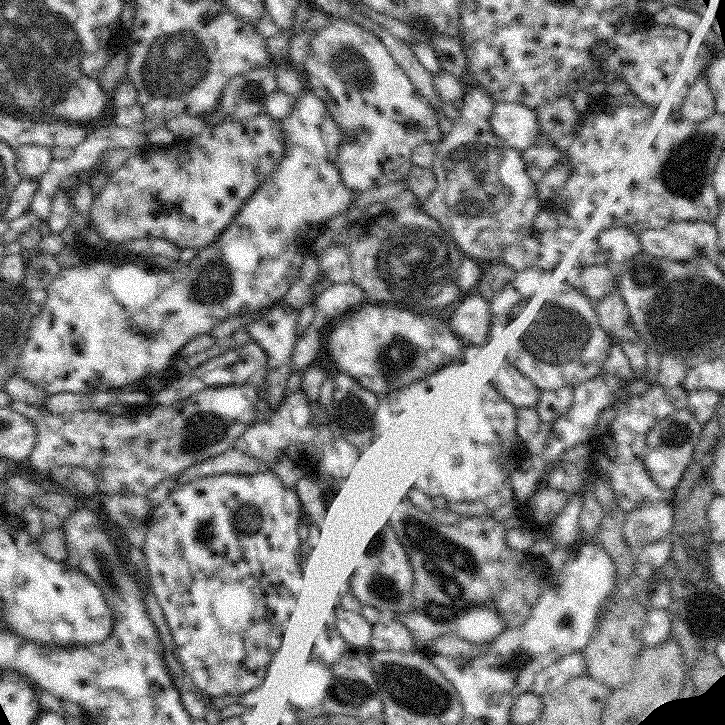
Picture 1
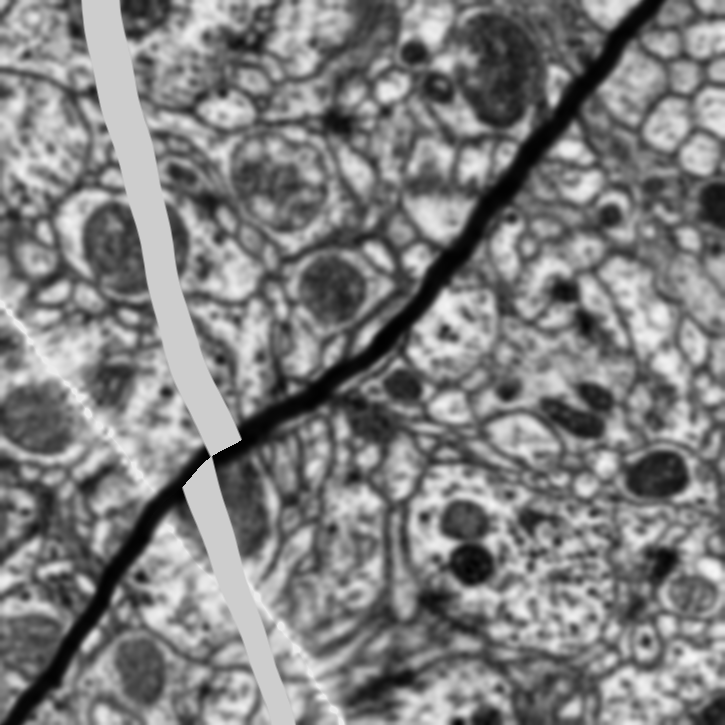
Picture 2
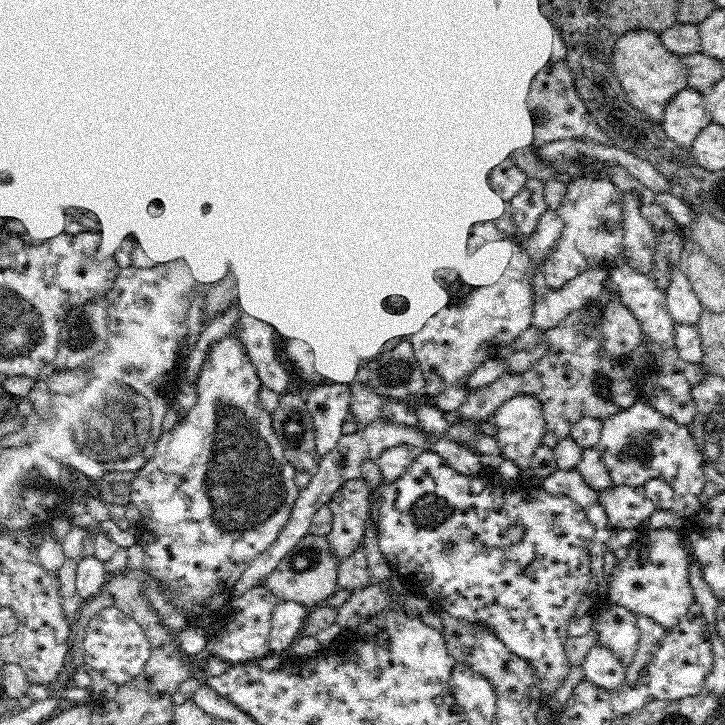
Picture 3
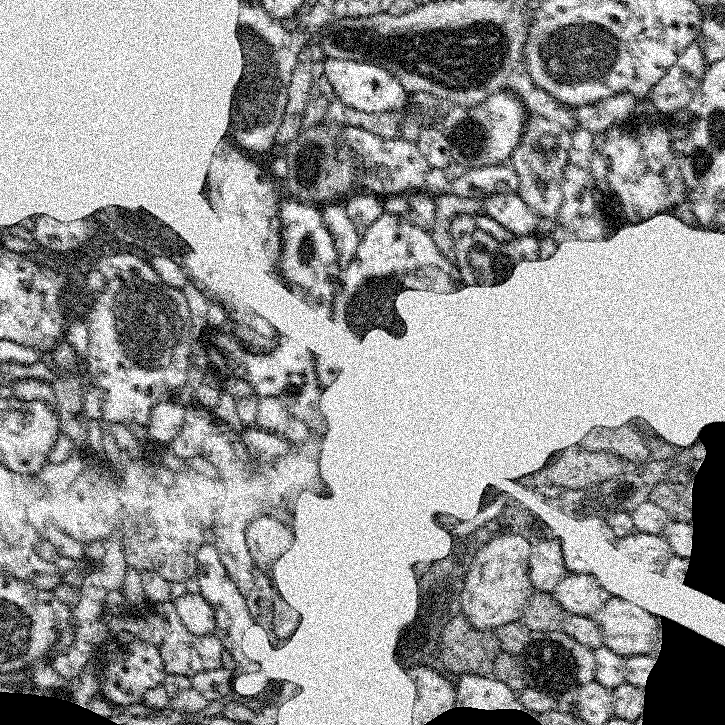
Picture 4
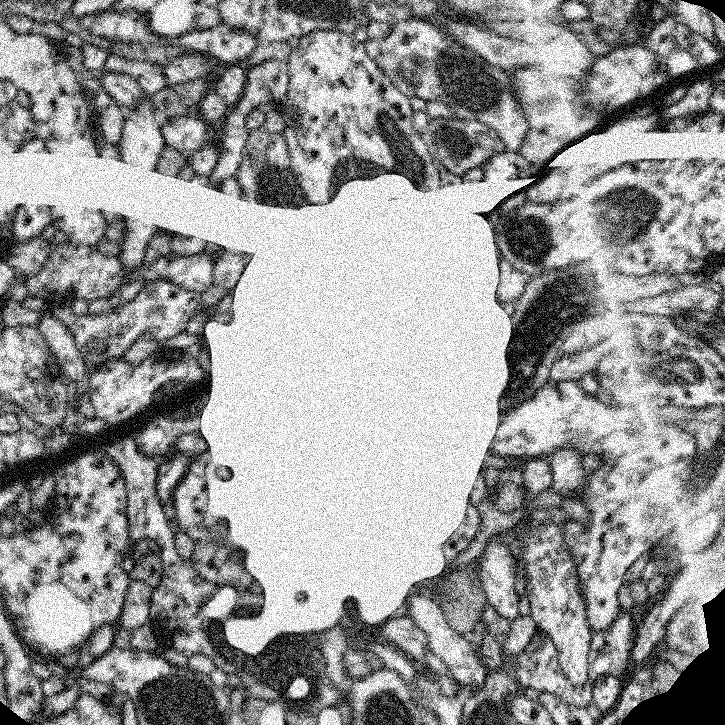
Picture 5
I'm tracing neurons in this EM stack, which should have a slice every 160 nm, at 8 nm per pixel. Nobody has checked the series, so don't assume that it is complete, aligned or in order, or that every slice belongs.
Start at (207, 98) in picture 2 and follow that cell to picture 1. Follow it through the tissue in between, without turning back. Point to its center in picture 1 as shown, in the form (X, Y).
(515, 124)

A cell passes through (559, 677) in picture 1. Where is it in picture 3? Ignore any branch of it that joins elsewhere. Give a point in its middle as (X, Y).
(685, 308)

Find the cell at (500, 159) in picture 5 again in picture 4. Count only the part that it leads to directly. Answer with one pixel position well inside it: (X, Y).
(514, 212)

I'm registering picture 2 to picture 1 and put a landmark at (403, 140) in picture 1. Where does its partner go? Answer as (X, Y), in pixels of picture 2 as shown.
(219, 236)

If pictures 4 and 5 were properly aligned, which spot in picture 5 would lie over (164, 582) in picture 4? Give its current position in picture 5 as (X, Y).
(35, 251)

